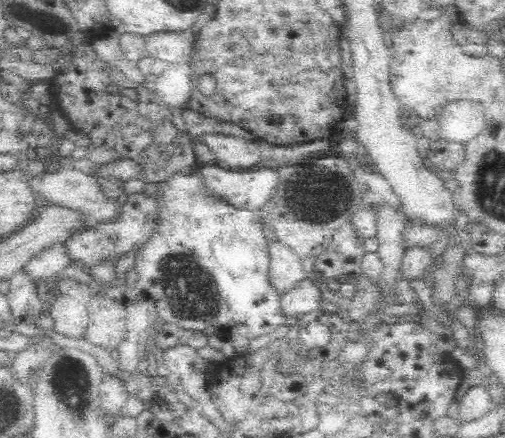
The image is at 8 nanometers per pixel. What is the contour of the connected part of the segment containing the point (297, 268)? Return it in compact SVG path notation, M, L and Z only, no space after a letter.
M275 240L270 242L267 244L269 251L268 281L276 295L281 297L310 274L308 265L298 259L296 254L292 253L286 246L278 244Z

